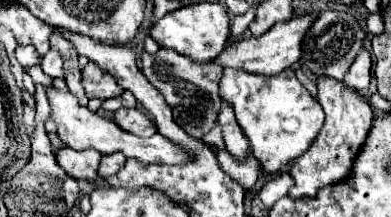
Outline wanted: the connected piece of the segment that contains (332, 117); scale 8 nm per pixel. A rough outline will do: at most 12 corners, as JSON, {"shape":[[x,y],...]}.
{"shape":[[318,76],[326,122],[290,168],[292,198],[350,174],[370,132],[370,104]]}

